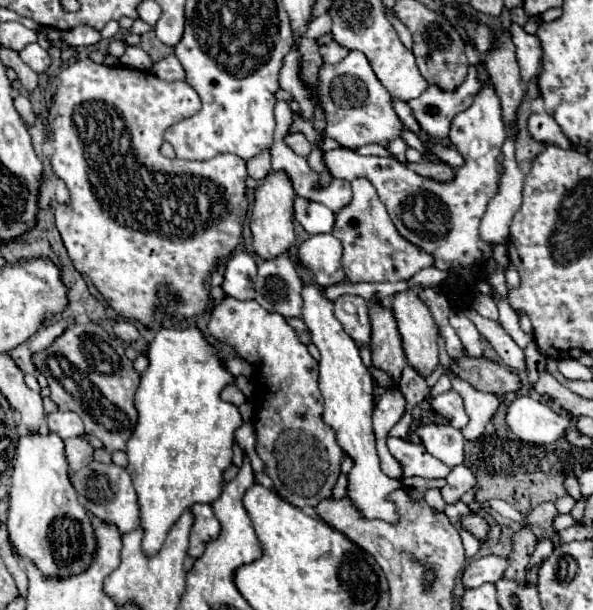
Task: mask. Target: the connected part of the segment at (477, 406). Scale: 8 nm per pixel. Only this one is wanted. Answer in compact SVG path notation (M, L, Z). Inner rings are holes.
M450 371L452 377L452 389L460 393L460 397L464 399L464 409L466 415L470 417L470 423L462 429L462 435L466 441L478 441L488 425L488 421L494 417L496 409L500 407L502 399L494 393L478 393L476 389L470 389L470 385L466 385L464 381L458 381L458 377L454 377L454 373Z

